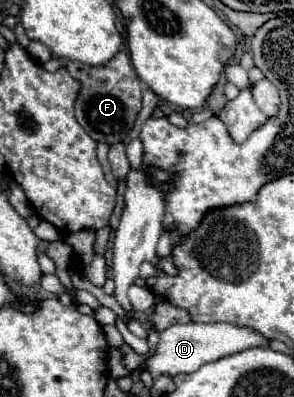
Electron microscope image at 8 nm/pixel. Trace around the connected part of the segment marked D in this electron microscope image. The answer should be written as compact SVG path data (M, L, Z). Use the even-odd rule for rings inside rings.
M189 322L189 324L173 324L167 330L161 332L157 352L153 358L147 360L147 370L153 374L153 378L165 374L165 376L177 376L181 372L195 372L201 366L215 362L219 358L225 358L229 354L255 348L255 346L267 346L269 340L257 334L255 330L249 328L239 328L235 324L227 322L215 322L215 324L199 324L199 322Z

